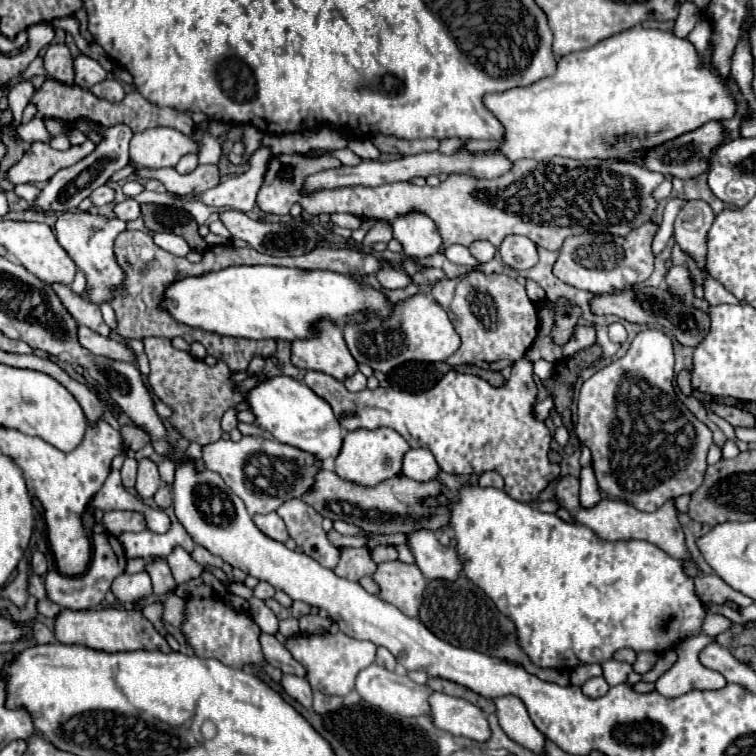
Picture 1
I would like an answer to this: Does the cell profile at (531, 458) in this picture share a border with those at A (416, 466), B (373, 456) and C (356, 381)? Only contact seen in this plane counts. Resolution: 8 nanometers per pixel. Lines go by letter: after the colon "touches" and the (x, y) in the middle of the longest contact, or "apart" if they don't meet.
A: touches (430, 452)
B: touches (382, 427)
C: touches (351, 390)

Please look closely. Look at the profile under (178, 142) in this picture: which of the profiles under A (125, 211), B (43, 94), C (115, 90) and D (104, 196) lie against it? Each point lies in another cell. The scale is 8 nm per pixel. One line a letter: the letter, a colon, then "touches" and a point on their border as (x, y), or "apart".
A: apart
B: touches (164, 126)
C: apart
D: apart

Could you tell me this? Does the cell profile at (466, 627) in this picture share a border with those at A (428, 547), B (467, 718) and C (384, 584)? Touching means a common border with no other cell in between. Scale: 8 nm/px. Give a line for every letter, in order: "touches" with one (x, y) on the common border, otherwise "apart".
A: touches (446, 579)
B: apart
C: touches (422, 598)

